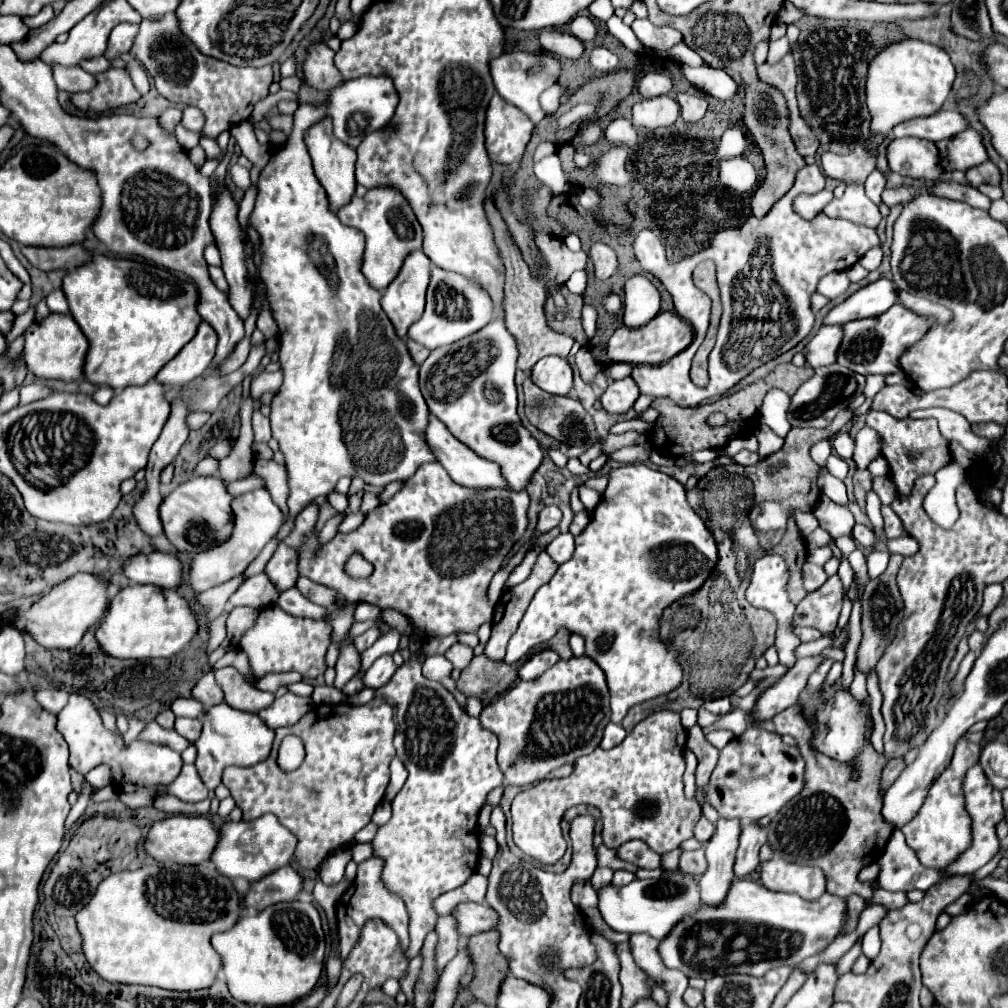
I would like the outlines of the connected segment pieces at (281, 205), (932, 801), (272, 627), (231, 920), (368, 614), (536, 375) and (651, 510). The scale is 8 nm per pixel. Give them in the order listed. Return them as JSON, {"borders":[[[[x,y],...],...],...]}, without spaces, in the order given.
{"borders":[[[[386,76],[348,80],[336,88],[328,100],[320,104],[300,104],[294,112],[294,126],[286,144],[272,152],[270,162],[260,172],[256,184],[256,208],[250,214],[250,226],[260,236],[260,278],[266,286],[266,300],[272,318],[278,324],[280,366],[284,372],[284,382],[274,394],[270,406],[272,438],[278,440],[280,452],[286,458],[290,490],[290,518],[280,528],[278,540],[288,536],[298,512],[302,512],[314,498],[330,494],[336,482],[344,476],[362,478],[370,486],[384,488],[390,482],[408,480],[420,464],[436,462],[424,440],[428,406],[418,388],[418,366],[410,354],[406,358],[406,342],[396,336],[388,316],[380,308],[382,292],[370,288],[360,272],[364,236],[354,228],[344,226],[338,216],[330,212],[326,192],[314,176],[308,146],[304,142],[306,132],[314,124],[330,118],[334,136],[350,148],[358,148],[368,132],[382,128],[392,118],[396,106],[398,94],[392,80]]],[[[960,738],[956,742],[950,766],[936,778],[936,782],[928,790],[928,796],[926,796],[920,812],[902,828],[902,832],[906,836],[906,844],[916,852],[918,860],[922,864],[926,864],[926,868],[948,866],[972,842],[970,816],[964,810],[964,798],[962,798],[962,780],[964,780],[966,770],[970,766],[974,766],[978,762],[978,758],[980,758],[980,746]]],[[[276,604],[260,610],[256,624],[248,628],[248,632],[244,632],[238,644],[238,648],[244,650],[248,656],[254,680],[270,672],[290,672],[290,670],[300,672],[304,678],[316,678],[326,670],[324,656],[328,646],[330,646],[330,626],[324,620],[296,618]]],[[[150,864],[104,878],[90,902],[84,904],[80,914],[76,914],[76,928],[82,938],[82,954],[102,980],[110,984],[158,986],[164,990],[200,990],[212,986],[220,970],[220,956],[210,946],[210,936],[236,924],[238,906],[240,896],[232,882],[212,864],[174,864],[174,868]]],[[[358,604],[356,608],[356,620],[358,622],[366,622],[366,620],[374,620],[374,622],[384,622],[380,616],[380,608],[370,606],[370,604]]],[[[548,356],[532,368],[532,382],[548,394],[568,396],[572,390],[572,368],[566,358]]],[[[642,462],[624,464],[610,472],[610,482],[600,504],[594,508],[588,526],[576,536],[574,556],[558,566],[552,580],[534,594],[516,634],[508,642],[504,662],[514,664],[522,660],[532,648],[548,642],[560,628],[580,634],[586,640],[586,656],[596,660],[606,674],[612,708],[610,720],[620,724],[630,706],[668,694],[680,684],[682,666],[676,660],[678,654],[660,642],[656,634],[658,618],[670,602],[702,586],[712,572],[716,556],[714,538],[686,502],[684,486],[676,478],[652,470]]]]}

